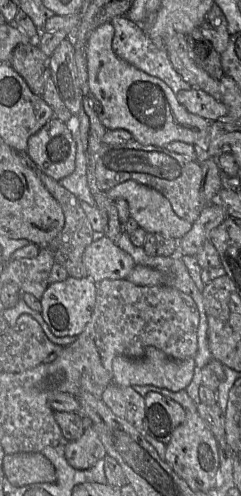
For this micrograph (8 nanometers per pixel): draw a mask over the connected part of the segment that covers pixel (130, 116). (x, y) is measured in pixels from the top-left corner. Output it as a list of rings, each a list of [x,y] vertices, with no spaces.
[[[119,21],[102,24],[91,32],[84,45],[88,81],[91,91],[101,103],[103,123],[109,130],[131,132],[143,145],[167,147],[172,142],[180,141],[197,145],[206,152],[212,122],[190,113],[165,81],[119,58],[113,50],[113,39],[118,29]]]

